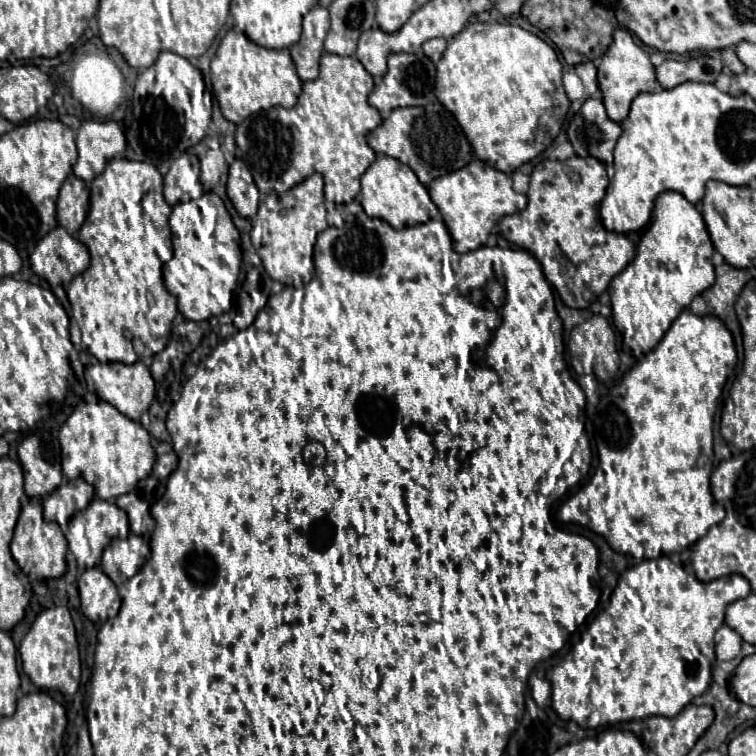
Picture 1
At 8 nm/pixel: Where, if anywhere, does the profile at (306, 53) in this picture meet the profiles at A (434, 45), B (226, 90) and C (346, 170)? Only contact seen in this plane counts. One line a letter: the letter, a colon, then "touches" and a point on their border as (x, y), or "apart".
A: apart
B: touches (294, 65)
C: touches (318, 70)

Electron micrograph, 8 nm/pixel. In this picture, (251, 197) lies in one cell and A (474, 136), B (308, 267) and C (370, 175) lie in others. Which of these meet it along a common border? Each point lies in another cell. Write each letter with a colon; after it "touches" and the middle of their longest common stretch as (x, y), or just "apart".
A: apart
B: touches (258, 205)
C: apart

